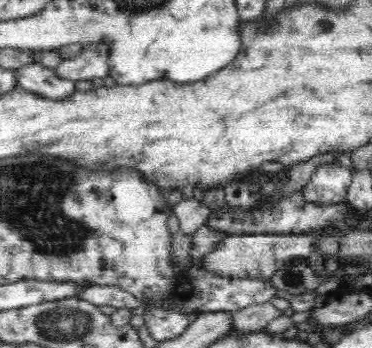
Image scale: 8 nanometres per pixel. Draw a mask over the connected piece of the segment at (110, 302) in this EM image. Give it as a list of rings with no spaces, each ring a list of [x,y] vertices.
[[[96,285],[88,288],[82,296],[81,300],[86,300],[96,306],[111,306],[125,308],[125,307],[140,307],[144,303],[130,292],[118,287],[116,285]]]

